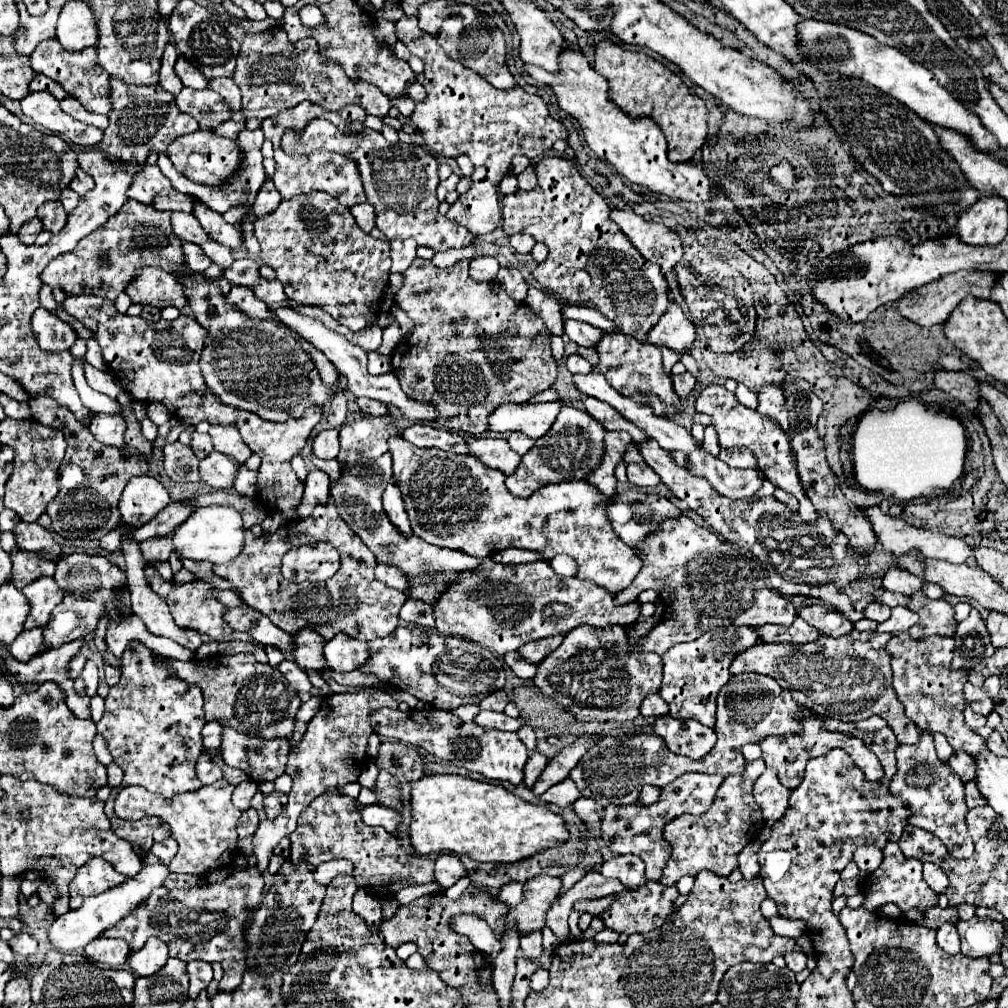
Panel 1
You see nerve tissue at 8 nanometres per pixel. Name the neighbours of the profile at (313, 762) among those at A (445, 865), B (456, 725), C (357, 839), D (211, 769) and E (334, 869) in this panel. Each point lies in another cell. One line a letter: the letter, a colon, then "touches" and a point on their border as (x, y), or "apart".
A: apart
B: touches (376, 709)
C: touches (307, 807)
D: apart
E: apart

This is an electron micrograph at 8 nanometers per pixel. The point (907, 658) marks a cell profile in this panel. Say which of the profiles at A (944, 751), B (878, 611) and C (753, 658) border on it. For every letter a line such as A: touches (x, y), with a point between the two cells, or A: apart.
A: touches (945, 739)
B: apart
C: touches (894, 689)

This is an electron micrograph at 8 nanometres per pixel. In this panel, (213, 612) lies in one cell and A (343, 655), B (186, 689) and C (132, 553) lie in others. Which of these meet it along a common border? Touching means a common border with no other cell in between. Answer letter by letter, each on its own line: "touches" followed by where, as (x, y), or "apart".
A: apart
B: apart
C: touches (184, 628)

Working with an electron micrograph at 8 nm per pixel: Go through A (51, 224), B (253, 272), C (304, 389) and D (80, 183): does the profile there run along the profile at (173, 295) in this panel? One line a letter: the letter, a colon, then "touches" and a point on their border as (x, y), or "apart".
A: apart
B: apart
C: touches (182, 287)
D: apart

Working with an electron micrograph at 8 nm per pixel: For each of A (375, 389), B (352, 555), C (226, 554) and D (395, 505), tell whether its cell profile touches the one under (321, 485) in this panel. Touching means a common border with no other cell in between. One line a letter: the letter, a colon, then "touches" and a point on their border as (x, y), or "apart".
A: apart
B: touches (313, 509)
C: apart
D: apart

